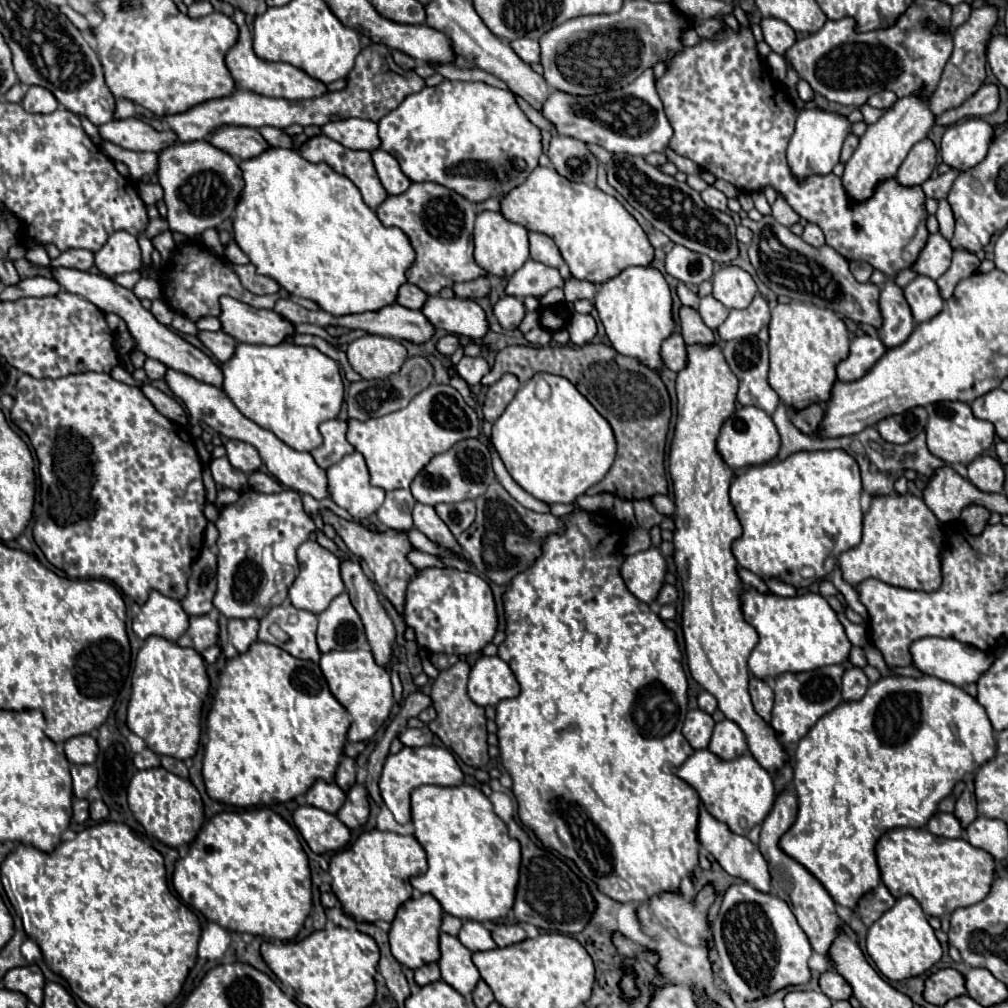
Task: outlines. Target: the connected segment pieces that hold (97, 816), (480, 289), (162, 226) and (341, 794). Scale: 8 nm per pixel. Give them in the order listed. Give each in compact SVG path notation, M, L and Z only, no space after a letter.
M93 801L89 805L89 815L91 815L93 821L105 821L107 815L109 815L109 811L107 811L107 807L105 807L103 801Z
M481 277L481 279L467 281L467 283L455 283L453 291L461 299L481 299L489 293L489 279Z
M159 217L159 219L151 219L149 221L149 225L147 225L147 237L151 239L153 235L157 235L157 233L163 233L163 231L167 231L169 229L169 223L167 223L167 219L165 217Z
M317 779L305 797L307 797L309 805L319 807L327 813L337 813L341 809L341 805L345 803L345 791L339 789L339 785L335 781L327 783L323 779Z

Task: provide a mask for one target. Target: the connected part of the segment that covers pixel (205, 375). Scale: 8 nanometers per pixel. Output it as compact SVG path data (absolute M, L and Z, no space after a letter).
M49 267L53 279L69 293L81 295L87 301L91 301L93 305L97 305L101 311L113 311L117 313L127 325L129 325L129 333L135 337L137 341L137 349L143 351L147 357L157 359L161 363L165 363L169 369L185 373L201 383L213 385L217 389L223 389L223 373L221 369L199 349L195 349L193 345L189 345L185 339L181 339L177 333L173 333L169 327L161 325L149 311L143 309L143 305L139 303L139 299L133 295L133 291L115 285L109 277L101 277L101 275L93 275L89 271L79 271L79 269L67 269L67 267Z

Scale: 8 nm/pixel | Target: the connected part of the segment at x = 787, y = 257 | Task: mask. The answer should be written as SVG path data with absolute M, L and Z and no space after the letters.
M771 215L763 217L761 221L743 219L741 223L753 231L749 259L757 269L757 277L775 295L783 295L793 301L815 305L821 309L831 309L857 323L869 323L875 329L881 329L883 319L879 311L879 287L873 283L857 283L849 271L849 261L845 257L841 257L829 245L807 245L801 237L793 235Z

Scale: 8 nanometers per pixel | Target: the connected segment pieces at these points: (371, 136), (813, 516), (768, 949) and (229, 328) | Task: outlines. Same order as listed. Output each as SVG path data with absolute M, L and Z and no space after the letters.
M355 117L349 121L331 121L329 125L323 125L321 131L333 141L355 151L375 151L381 147L375 121L365 121Z
M835 449L835 451L799 451L799 453L793 453L789 455L787 459L783 461L773 461L773 463L765 463L765 465L755 465L755 467L747 467L745 471L741 471L735 481L731 483L731 503L735 507L735 513L741 521L741 527L743 527L743 535L741 539L737 539L733 543L733 555L737 557L737 563L743 567L743 569L749 569L751 573L759 575L763 581L767 579L777 579L777 581L783 581L783 583L789 583L797 589L807 589L815 581L821 581L825 579L837 565L837 559L841 553L849 551L851 547L855 547L859 541L861 541L861 507L859 507L859 497L861 497L861 477L859 477L859 469L857 469L857 463L853 461L853 457L849 457L847 453L841 453L841 449Z
M735 883L725 891L711 929L721 959L721 979L729 993L745 1001L755 1001L779 989L811 981L807 961L813 949L789 905L779 897L757 893L757 889L745 883Z
M221 297L223 331L239 343L281 345L295 335L295 325L269 309L255 309L231 297Z

